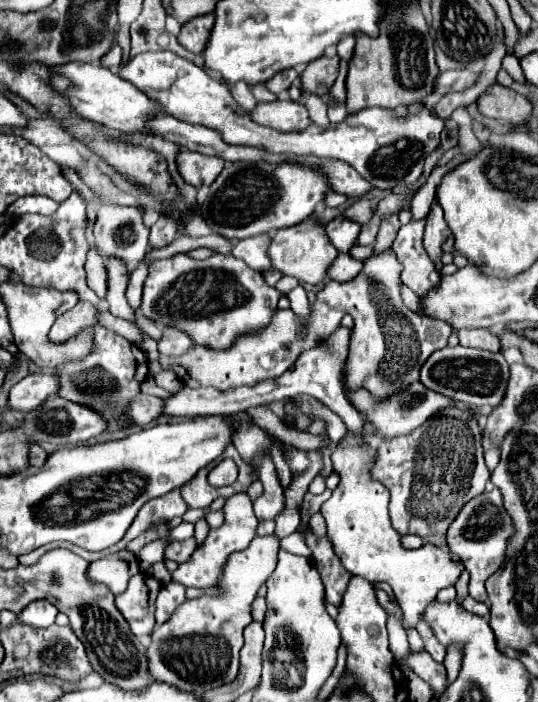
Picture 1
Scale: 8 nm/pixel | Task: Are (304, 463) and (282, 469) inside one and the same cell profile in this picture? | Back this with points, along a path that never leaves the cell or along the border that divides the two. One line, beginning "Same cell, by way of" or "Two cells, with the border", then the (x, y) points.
Two cells, with the border (283, 442), (282, 456), (284, 456), (284, 460), (286, 460), (288, 466), (290, 466), (290, 470), (292, 471), (293, 475)

